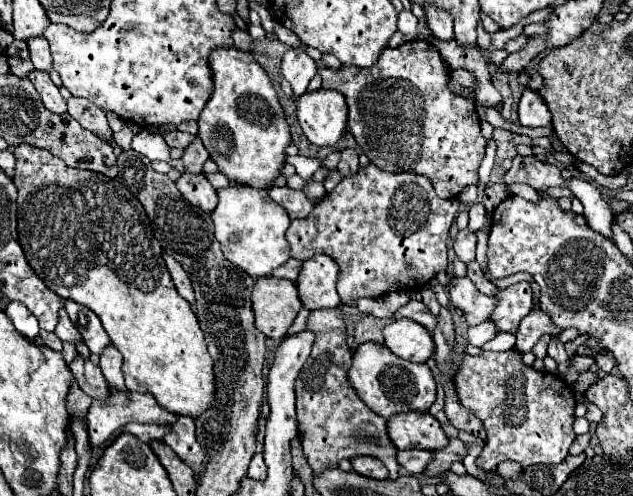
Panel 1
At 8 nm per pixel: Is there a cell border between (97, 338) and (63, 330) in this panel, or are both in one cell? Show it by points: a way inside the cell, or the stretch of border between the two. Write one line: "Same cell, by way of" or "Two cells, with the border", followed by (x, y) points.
Two cells, with the border (64, 308), (70, 321), (79, 331), (81, 340)

